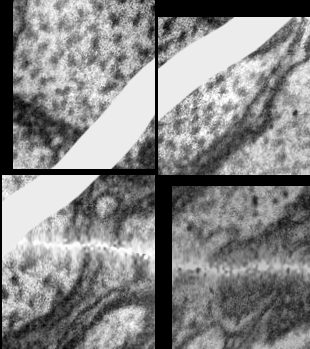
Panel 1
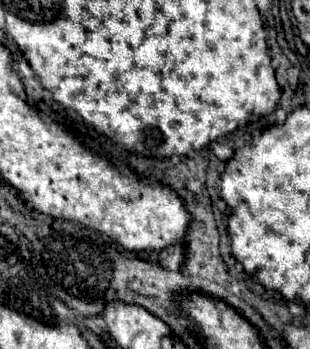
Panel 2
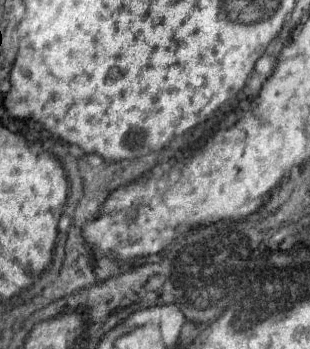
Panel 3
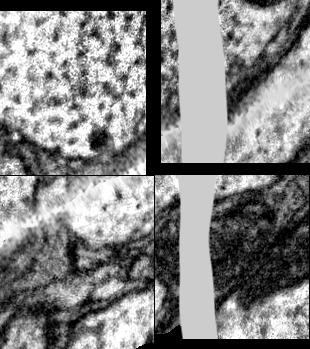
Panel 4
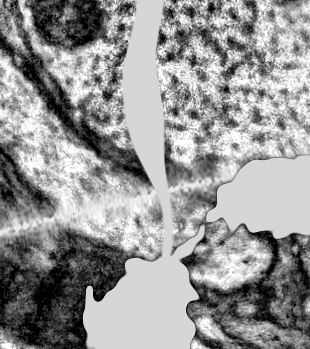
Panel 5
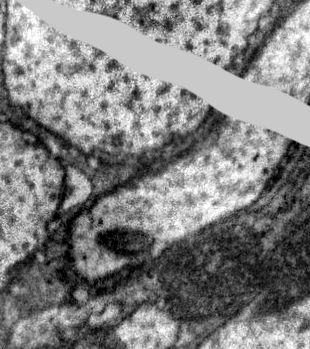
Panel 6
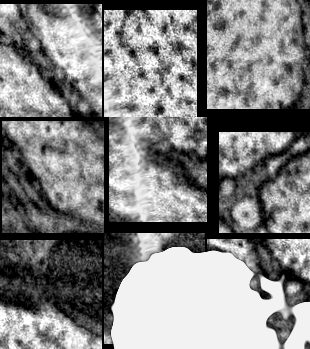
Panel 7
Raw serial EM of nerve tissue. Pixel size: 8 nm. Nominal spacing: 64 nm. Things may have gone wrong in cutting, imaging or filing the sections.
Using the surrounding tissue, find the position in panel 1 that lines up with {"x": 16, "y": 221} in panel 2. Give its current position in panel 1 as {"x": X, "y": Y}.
{"x": 290, "y": 243}

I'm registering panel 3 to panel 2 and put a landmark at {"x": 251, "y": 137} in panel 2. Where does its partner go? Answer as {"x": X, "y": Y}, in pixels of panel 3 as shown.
{"x": 36, "y": 142}

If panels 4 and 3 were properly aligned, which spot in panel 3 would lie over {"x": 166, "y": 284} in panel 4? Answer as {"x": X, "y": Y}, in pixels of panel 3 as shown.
{"x": 180, "y": 313}

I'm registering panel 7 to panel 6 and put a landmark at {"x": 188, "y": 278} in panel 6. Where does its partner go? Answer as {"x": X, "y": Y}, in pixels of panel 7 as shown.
{"x": 119, "y": 265}

